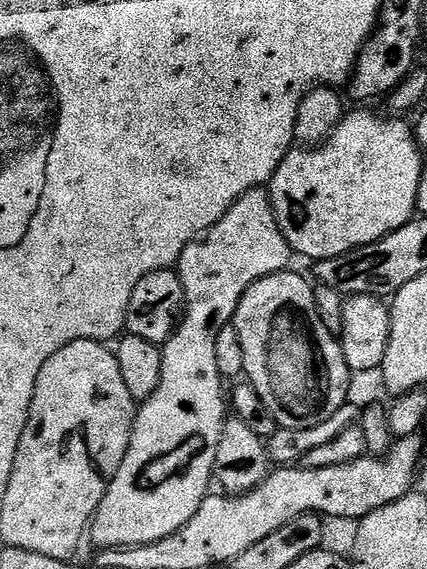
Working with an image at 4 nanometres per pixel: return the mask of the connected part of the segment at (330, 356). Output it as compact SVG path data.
M294 270L278 272L261 278L241 298L235 311L234 326L241 338L241 351L245 353L243 371L246 379L261 394L261 402L269 406L276 425L281 428L308 428L325 422L337 414L347 401L347 387L352 371L345 362L343 345L321 322L315 305L315 288L312 281L298 276Z

